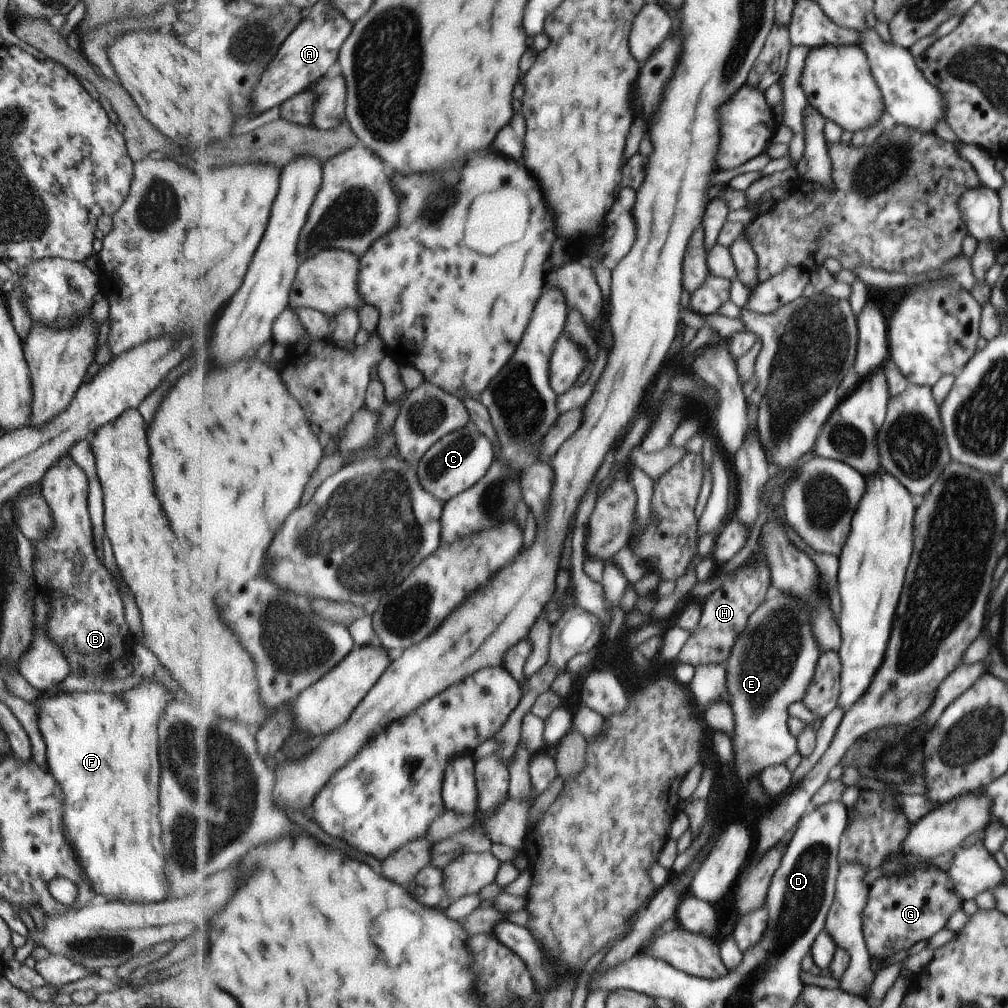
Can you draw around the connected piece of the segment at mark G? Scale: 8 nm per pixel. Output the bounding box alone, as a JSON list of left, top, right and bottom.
[863,868,961,960]

